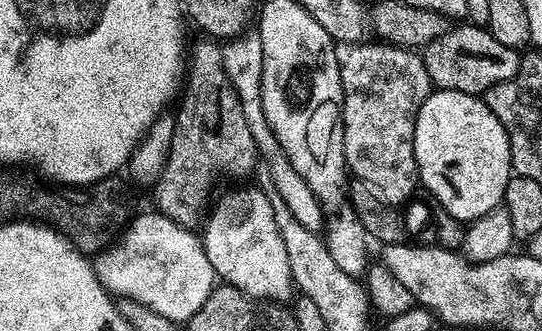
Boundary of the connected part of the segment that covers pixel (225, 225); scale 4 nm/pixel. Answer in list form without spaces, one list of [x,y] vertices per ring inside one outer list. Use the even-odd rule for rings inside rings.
[[[257,185],[230,187],[218,200],[216,199],[213,200],[204,219],[206,232],[201,232],[200,235],[202,248],[206,250],[206,256],[212,265],[215,276],[223,284],[240,289],[251,299],[286,301],[288,298],[287,300],[289,300],[291,298],[290,291],[292,292],[292,280],[288,265],[288,253],[284,250],[284,237],[280,237],[280,229],[276,225],[276,213],[272,213],[272,205],[261,187]]]

